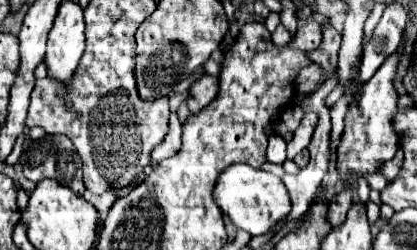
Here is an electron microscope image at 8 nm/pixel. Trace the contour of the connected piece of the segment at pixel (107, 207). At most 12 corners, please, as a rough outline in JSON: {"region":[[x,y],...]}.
{"region":[[109,189],[103,195],[85,191],[89,203],[93,203],[99,219],[97,233],[107,219],[113,203],[117,201],[119,189]]}

